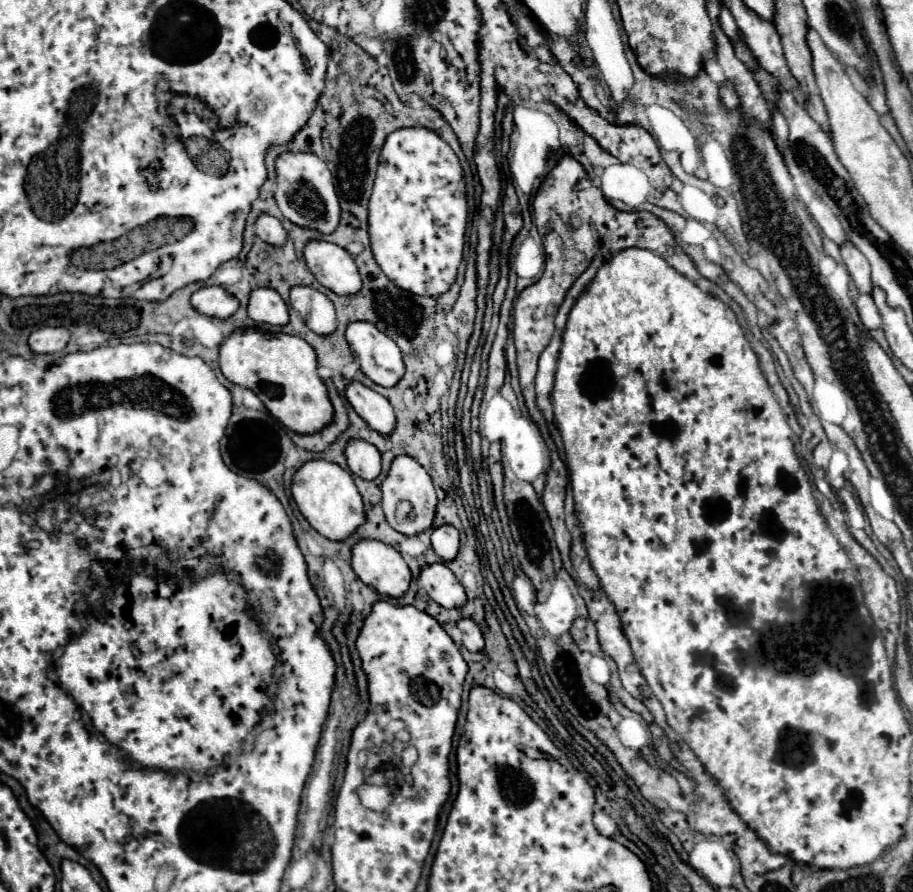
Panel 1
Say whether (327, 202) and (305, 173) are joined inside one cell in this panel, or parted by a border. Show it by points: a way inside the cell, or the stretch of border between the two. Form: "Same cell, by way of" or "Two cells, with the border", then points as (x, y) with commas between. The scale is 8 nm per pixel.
Same cell, by way of (323, 191)

